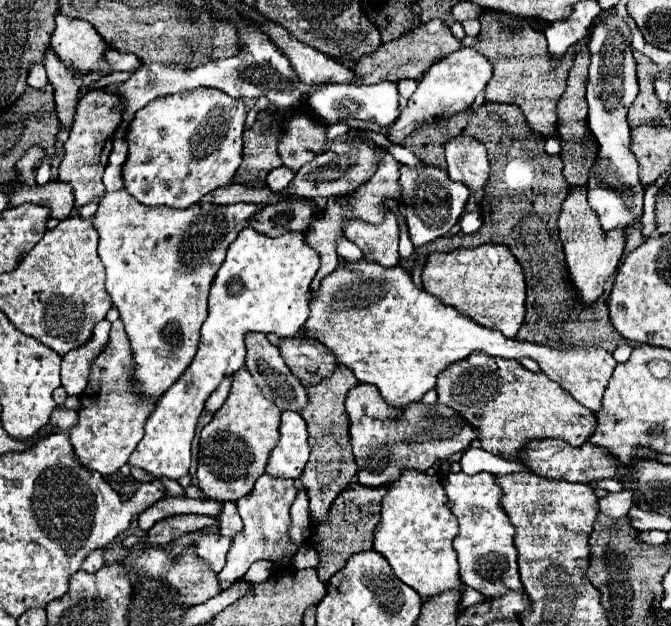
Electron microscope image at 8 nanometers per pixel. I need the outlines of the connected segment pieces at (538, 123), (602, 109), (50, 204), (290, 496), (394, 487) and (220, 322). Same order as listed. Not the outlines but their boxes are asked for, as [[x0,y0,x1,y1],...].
[[472,12,572,136],[586,12,644,232],[8,180,74,220],[220,474,300,582],[374,470,462,598],[128,228,320,478]]

